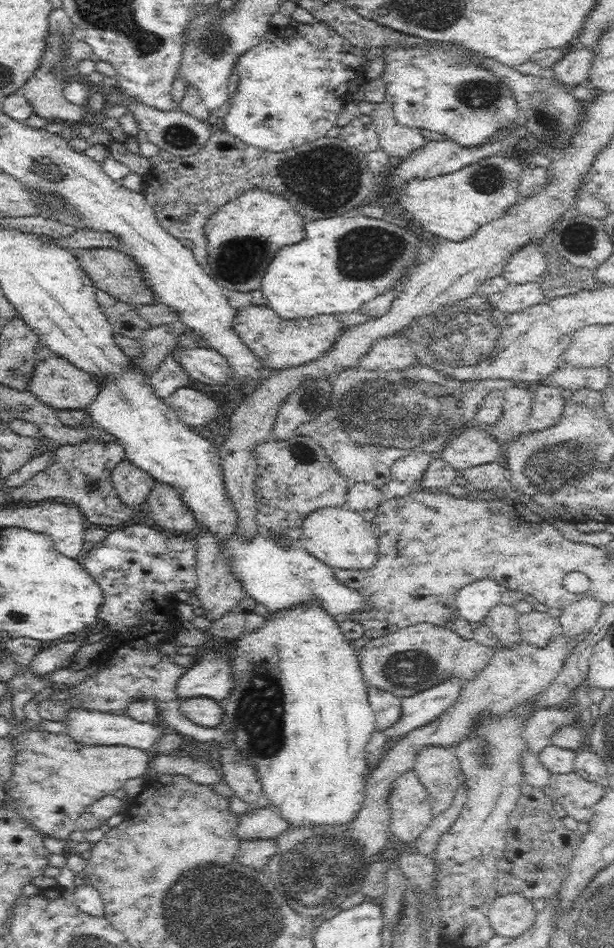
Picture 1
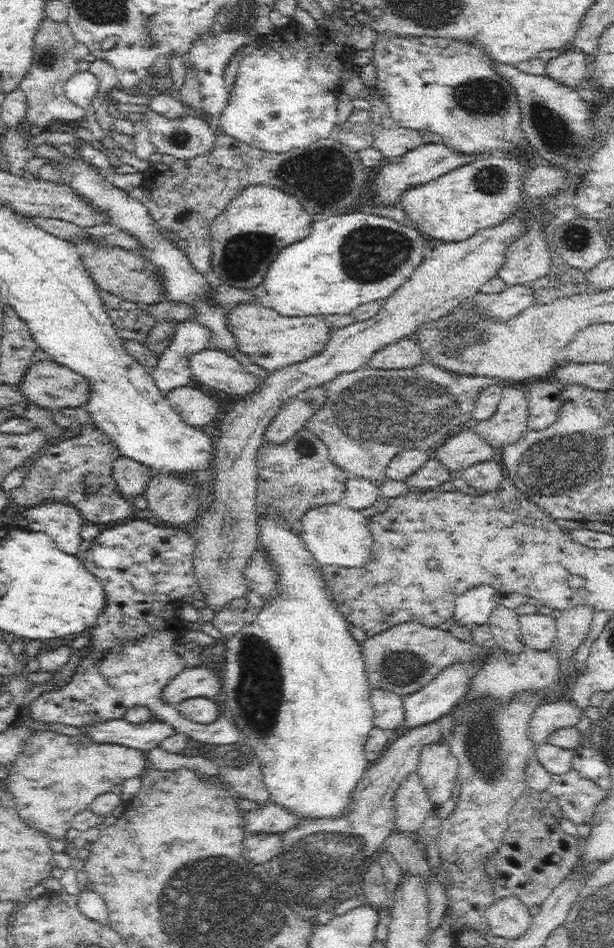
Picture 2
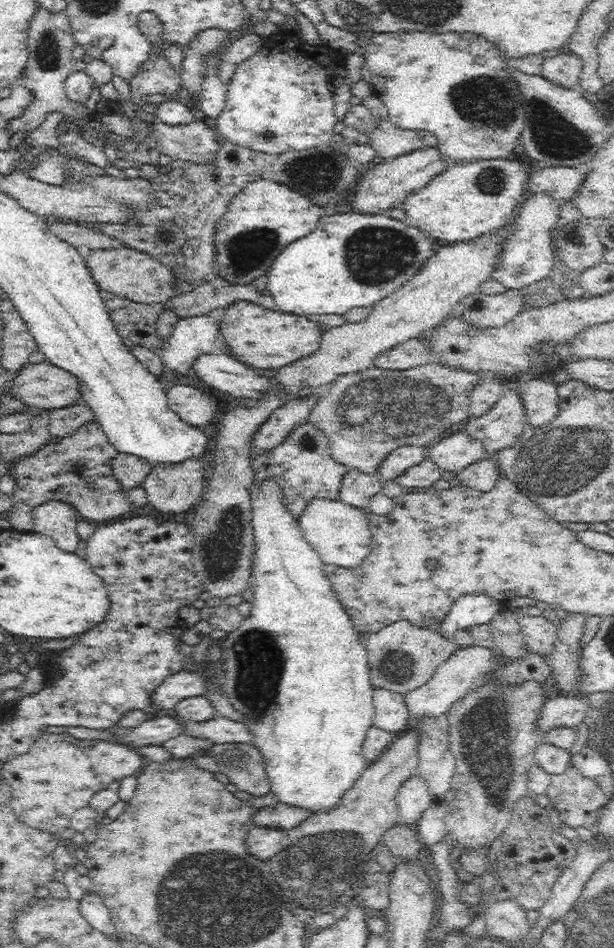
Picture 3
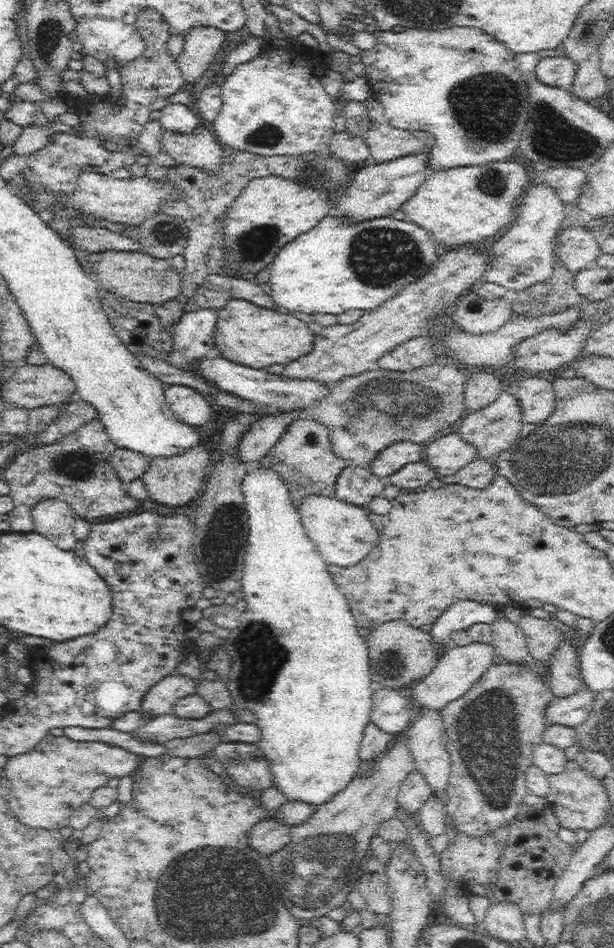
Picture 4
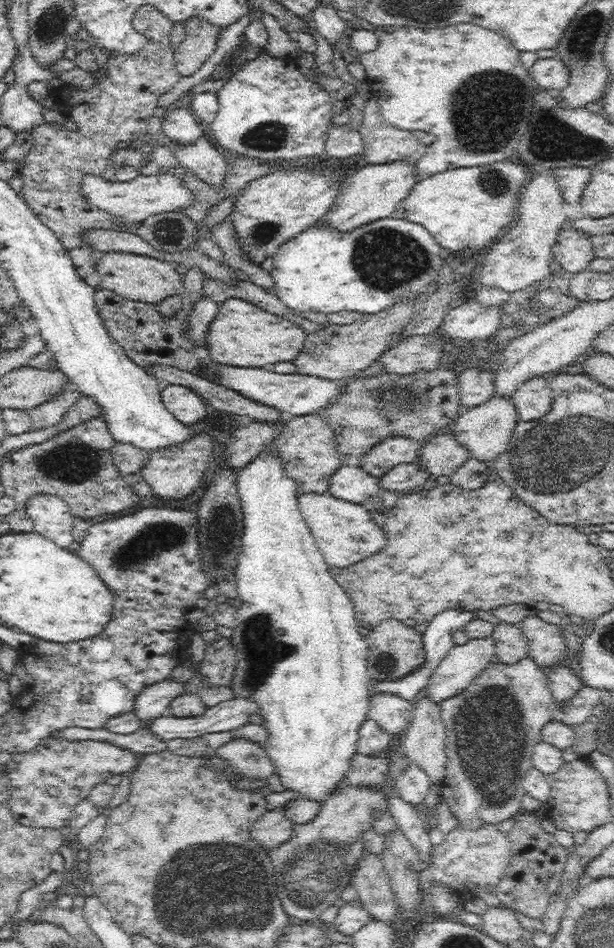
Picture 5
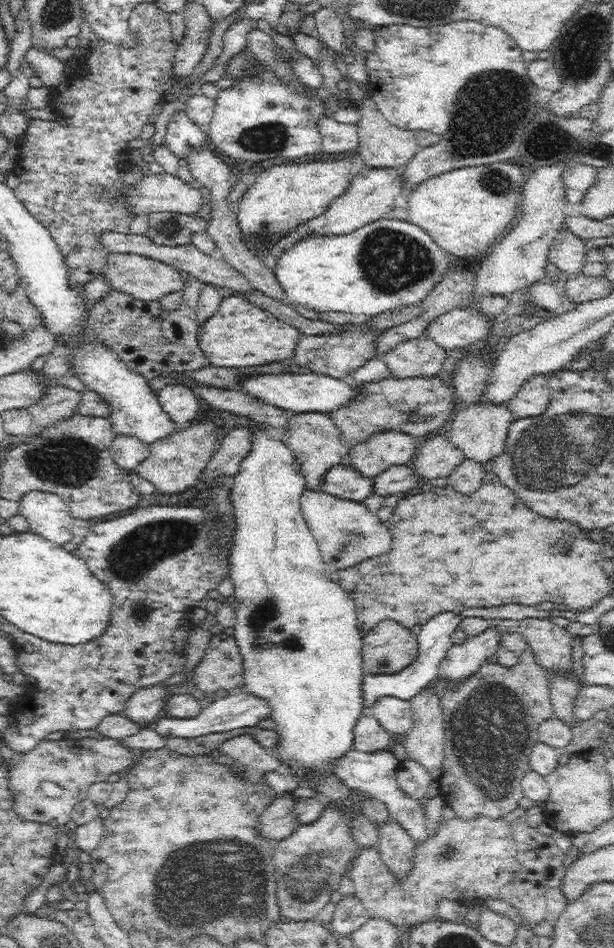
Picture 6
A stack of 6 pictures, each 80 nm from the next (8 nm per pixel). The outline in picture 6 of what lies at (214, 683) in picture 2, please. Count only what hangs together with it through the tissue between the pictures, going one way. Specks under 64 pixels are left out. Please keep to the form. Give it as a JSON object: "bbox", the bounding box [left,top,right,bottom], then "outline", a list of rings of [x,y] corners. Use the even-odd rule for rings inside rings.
{"bbox":[121,684,172,724],"outline":[[[161,684],[144,687],[137,690],[130,698],[121,714],[140,724],[152,722],[154,718],[162,716],[164,704],[172,693],[169,686]]]}

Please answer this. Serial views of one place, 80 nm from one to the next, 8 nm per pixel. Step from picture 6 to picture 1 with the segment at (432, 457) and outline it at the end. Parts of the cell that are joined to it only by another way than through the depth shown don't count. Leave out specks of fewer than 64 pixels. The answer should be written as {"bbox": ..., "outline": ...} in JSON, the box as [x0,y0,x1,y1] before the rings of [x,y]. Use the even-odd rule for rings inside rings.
{"bbox":[438,425,504,471],"outline":[[[477,425],[451,438],[438,456],[459,471],[503,460],[504,446],[486,431],[486,427]]]}

